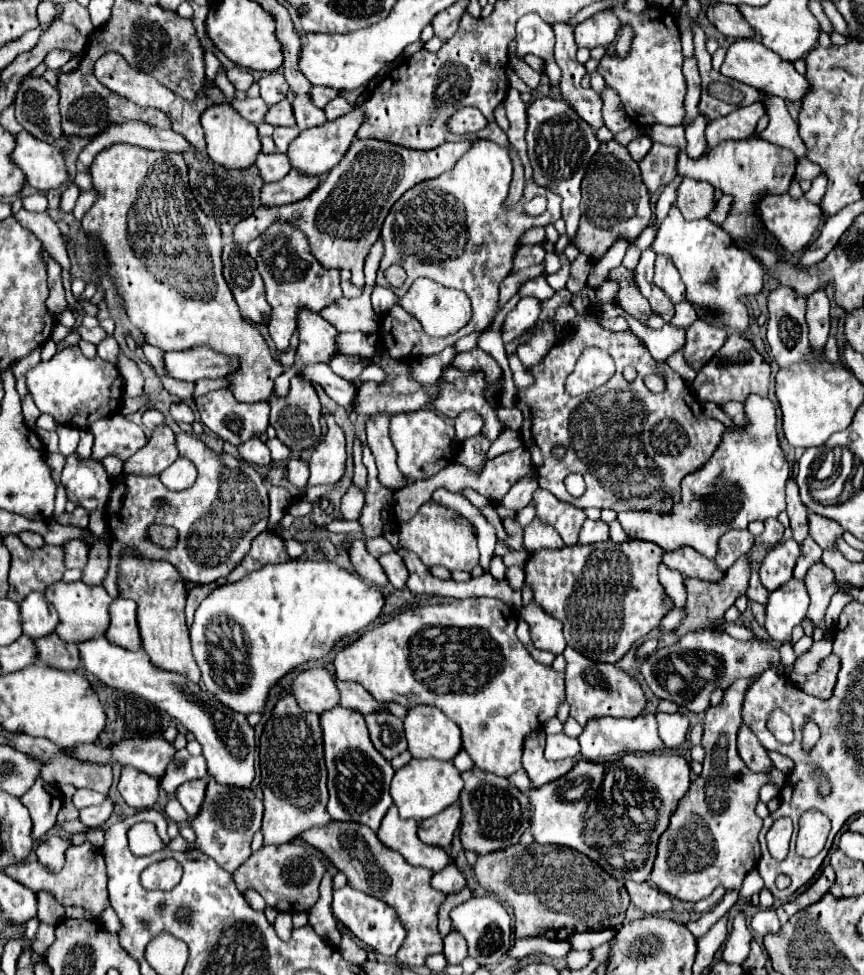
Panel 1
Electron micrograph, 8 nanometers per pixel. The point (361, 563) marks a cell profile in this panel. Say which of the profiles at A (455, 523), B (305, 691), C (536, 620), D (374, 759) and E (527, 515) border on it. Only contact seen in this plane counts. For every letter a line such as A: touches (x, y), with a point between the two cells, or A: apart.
A: apart
B: apart
C: apart
D: apart
E: apart

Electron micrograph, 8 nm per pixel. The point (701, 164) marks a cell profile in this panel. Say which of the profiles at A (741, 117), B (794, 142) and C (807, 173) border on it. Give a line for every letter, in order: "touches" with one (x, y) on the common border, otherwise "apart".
A: touches (728, 139)
B: touches (776, 144)
C: touches (795, 168)

